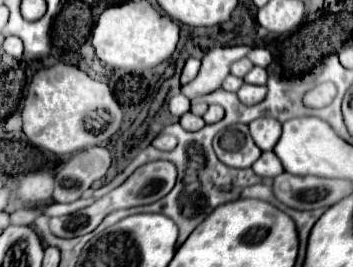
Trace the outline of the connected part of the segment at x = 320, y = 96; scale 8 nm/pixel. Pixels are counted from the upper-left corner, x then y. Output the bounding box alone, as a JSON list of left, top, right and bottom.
[304,83,336,107]

